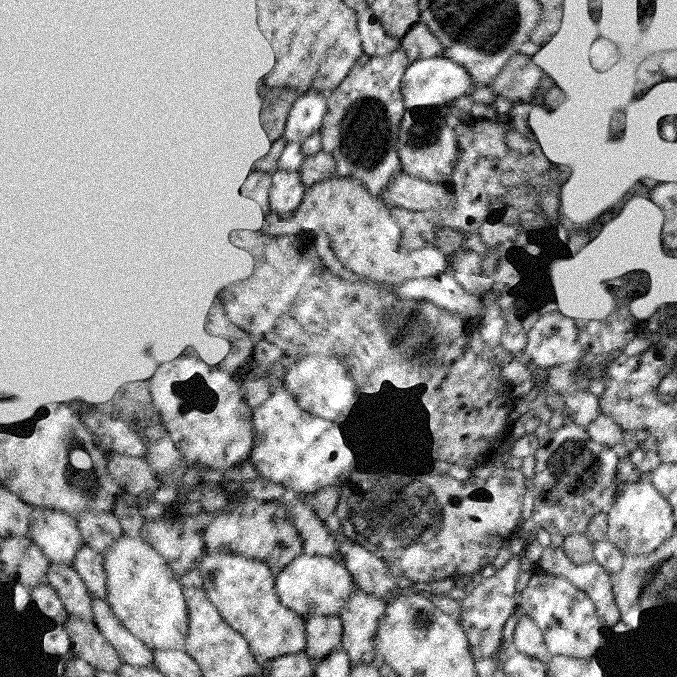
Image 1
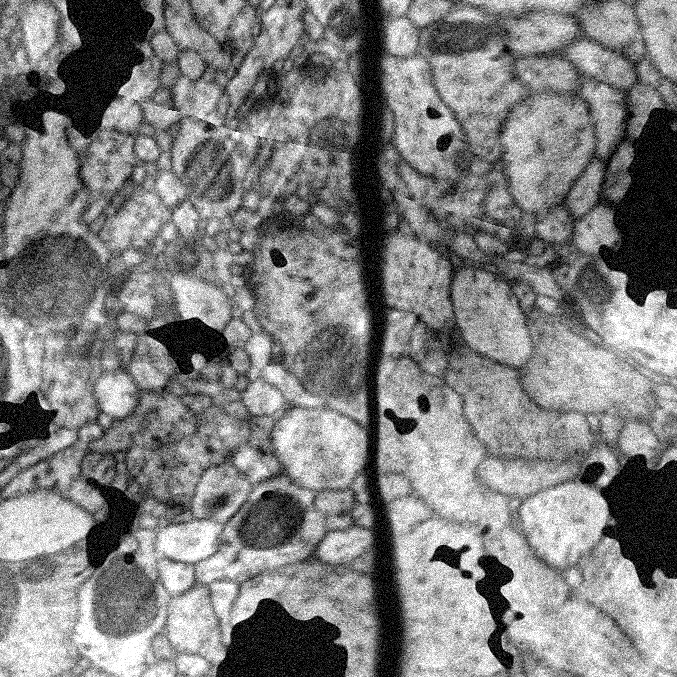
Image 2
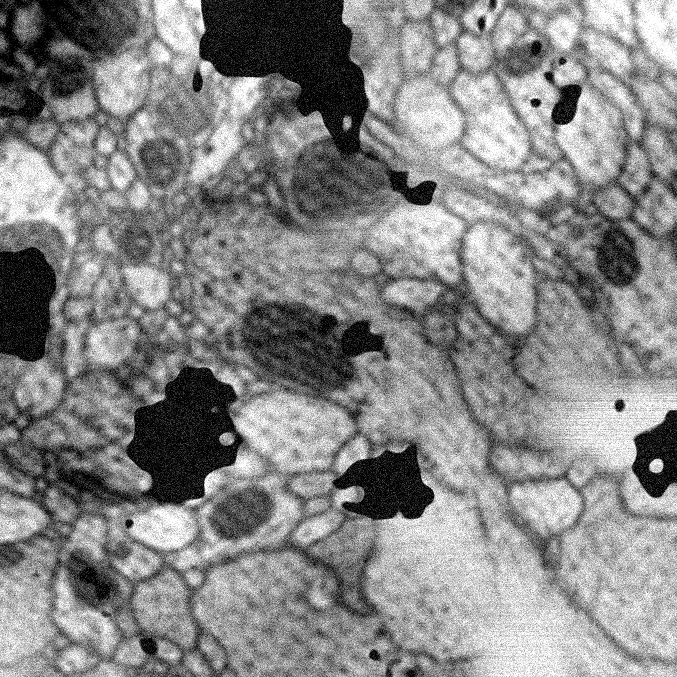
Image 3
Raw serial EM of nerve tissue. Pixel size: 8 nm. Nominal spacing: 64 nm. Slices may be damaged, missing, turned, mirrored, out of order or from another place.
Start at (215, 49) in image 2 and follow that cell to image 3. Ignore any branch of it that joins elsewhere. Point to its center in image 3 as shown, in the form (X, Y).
(172, 24)

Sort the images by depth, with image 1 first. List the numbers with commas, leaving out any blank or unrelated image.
1, 2, 3

